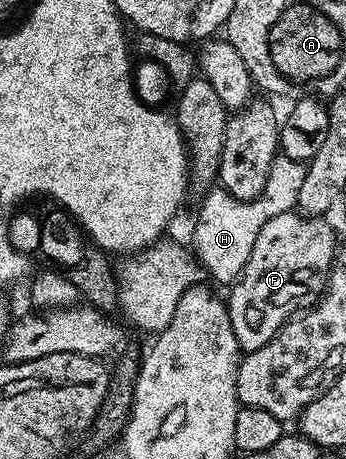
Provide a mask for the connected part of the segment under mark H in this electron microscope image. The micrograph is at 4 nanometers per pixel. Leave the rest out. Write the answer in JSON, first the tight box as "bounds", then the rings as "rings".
{"bounds":[192,154,306,286],"rings":[[[278,154],[268,171],[263,192],[254,200],[238,200],[221,186],[211,187],[206,192],[208,194],[198,208],[198,221],[194,224],[192,252],[209,279],[211,276],[212,279],[226,284],[225,286],[233,285],[252,254],[252,246],[256,246],[256,237],[260,235],[264,222],[276,218],[276,214],[297,209],[305,173],[306,164],[303,161]]]}

